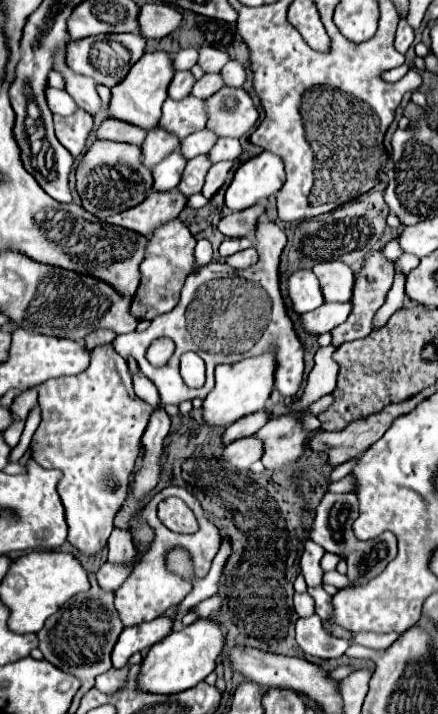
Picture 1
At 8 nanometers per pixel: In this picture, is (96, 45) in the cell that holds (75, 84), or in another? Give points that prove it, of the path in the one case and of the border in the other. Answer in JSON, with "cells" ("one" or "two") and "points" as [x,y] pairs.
{"cells":"two","points":[[65,53],[65,61],[68,65],[68,68],[71,68],[72,72],[75,72],[76,74],[92,77],[92,80],[95,80],[97,85]]}

